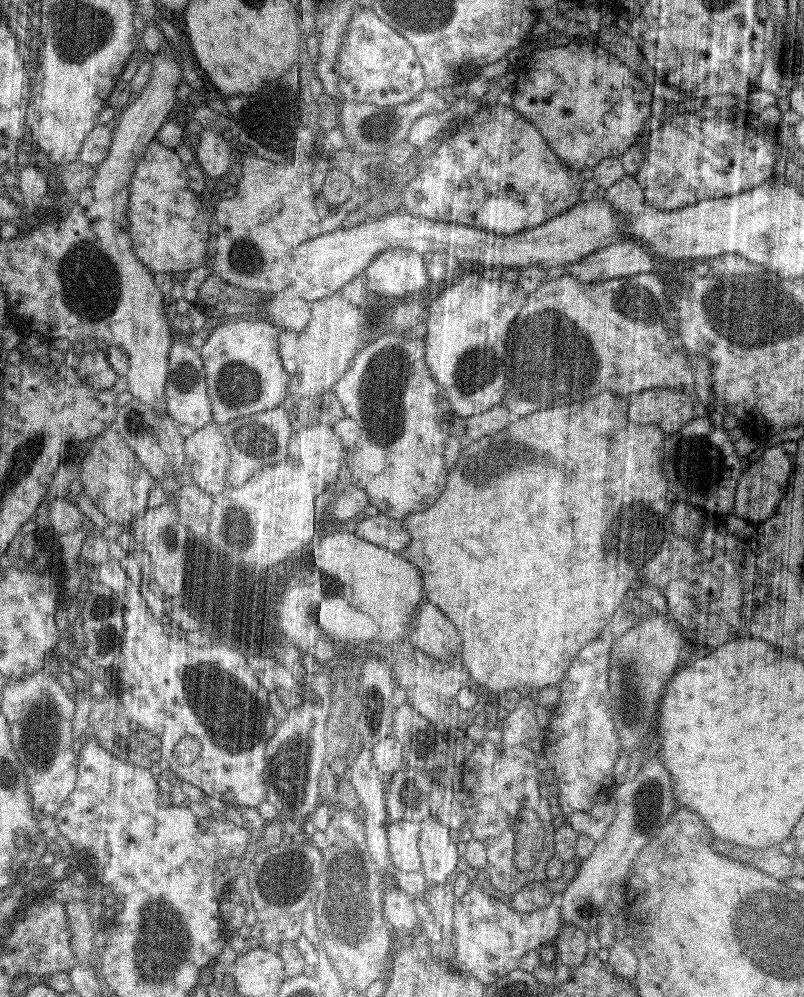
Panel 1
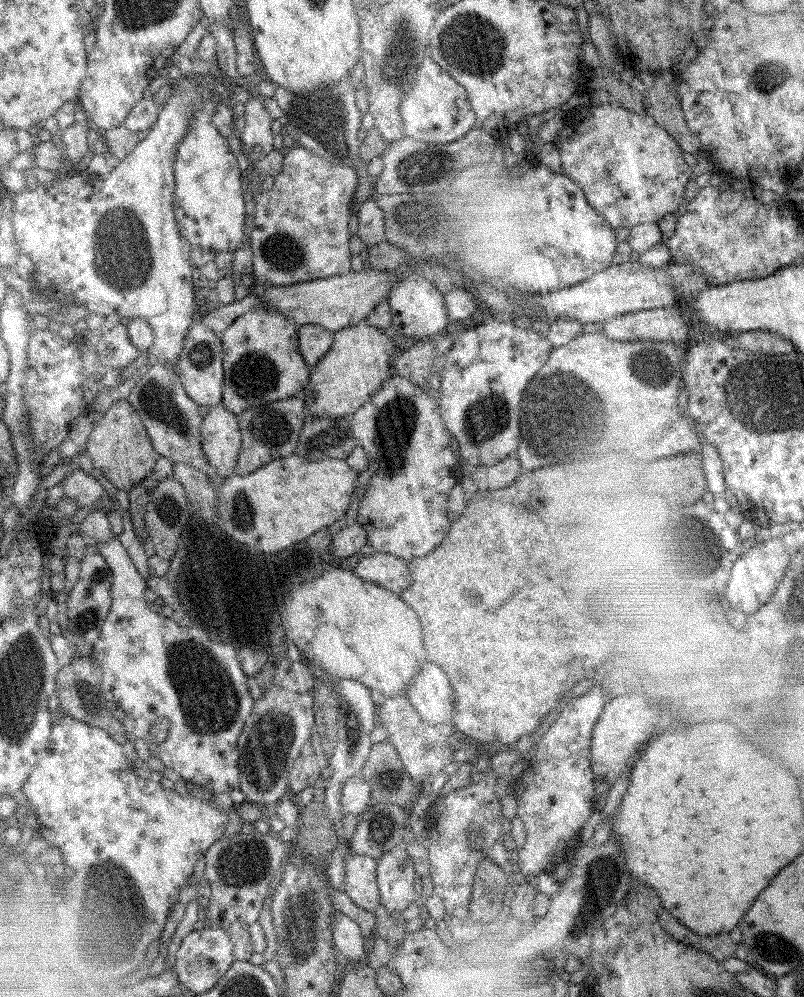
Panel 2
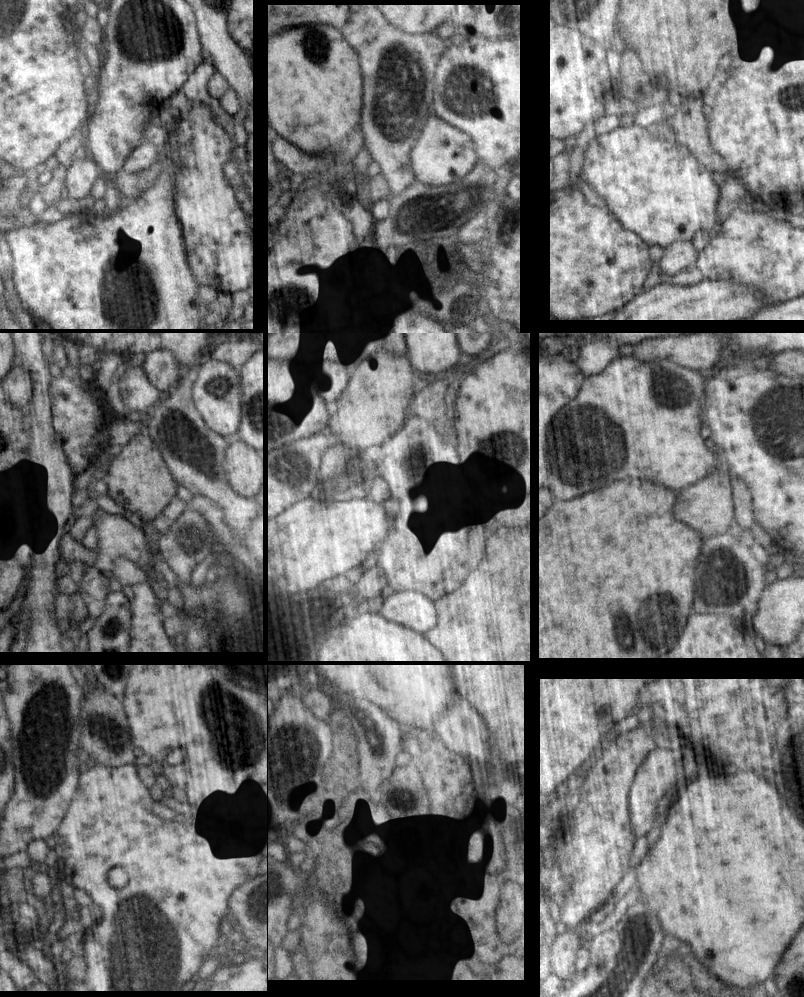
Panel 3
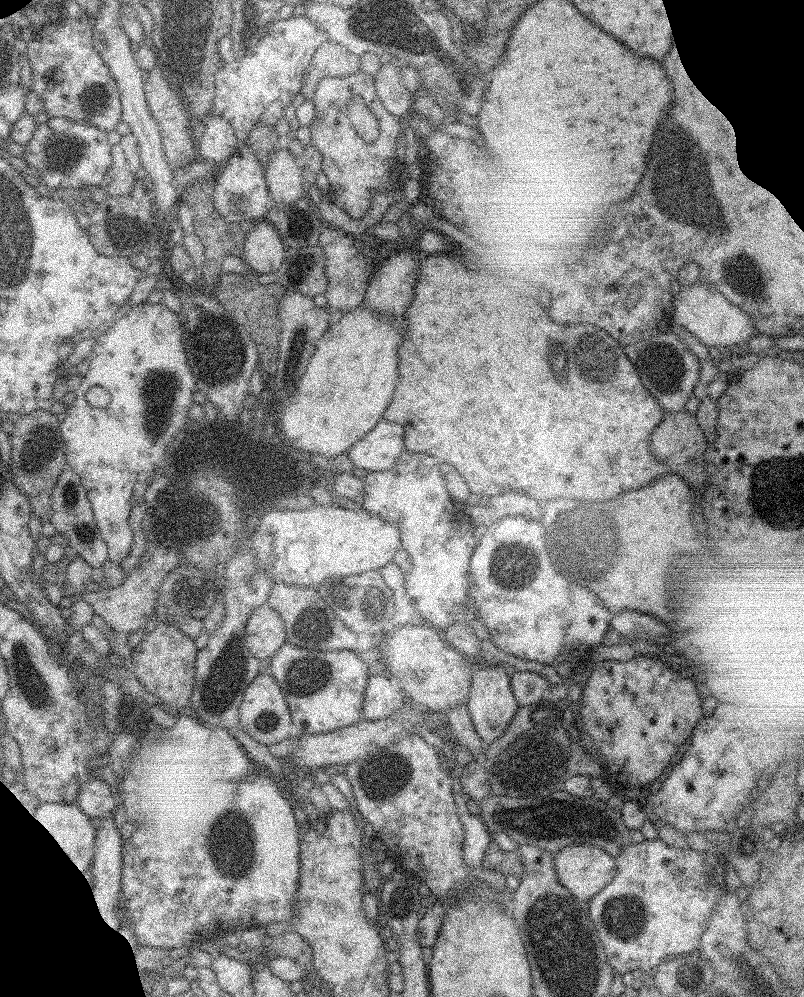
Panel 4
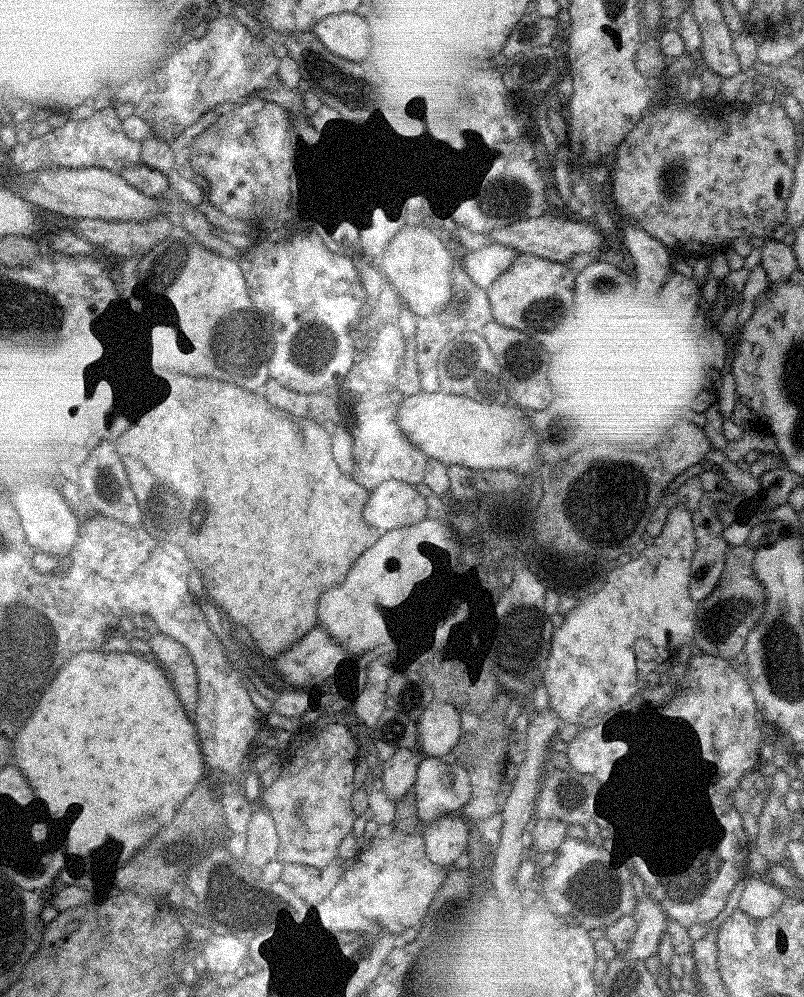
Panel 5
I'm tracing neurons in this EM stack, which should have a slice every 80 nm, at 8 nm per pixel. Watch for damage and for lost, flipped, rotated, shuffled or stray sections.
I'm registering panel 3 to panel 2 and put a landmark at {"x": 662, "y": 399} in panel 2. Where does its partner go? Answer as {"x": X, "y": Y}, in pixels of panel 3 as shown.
{"x": 687, "y": 427}

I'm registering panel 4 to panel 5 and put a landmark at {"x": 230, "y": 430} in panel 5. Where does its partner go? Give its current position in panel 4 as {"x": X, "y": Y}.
{"x": 564, "y": 457}

